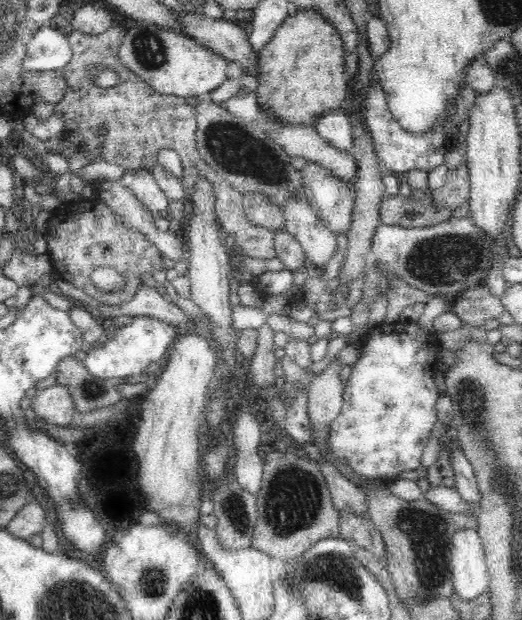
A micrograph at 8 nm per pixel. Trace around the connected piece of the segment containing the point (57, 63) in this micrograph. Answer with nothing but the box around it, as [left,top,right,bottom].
[23,24,73,71]

